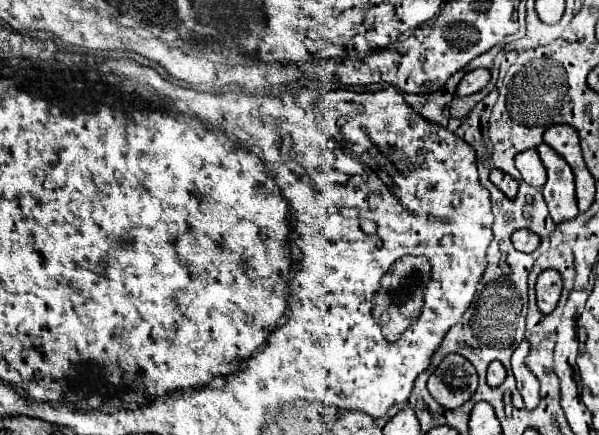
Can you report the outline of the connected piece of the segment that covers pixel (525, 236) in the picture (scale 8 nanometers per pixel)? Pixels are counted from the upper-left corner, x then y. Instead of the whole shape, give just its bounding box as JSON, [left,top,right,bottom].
[512,228,540,252]

